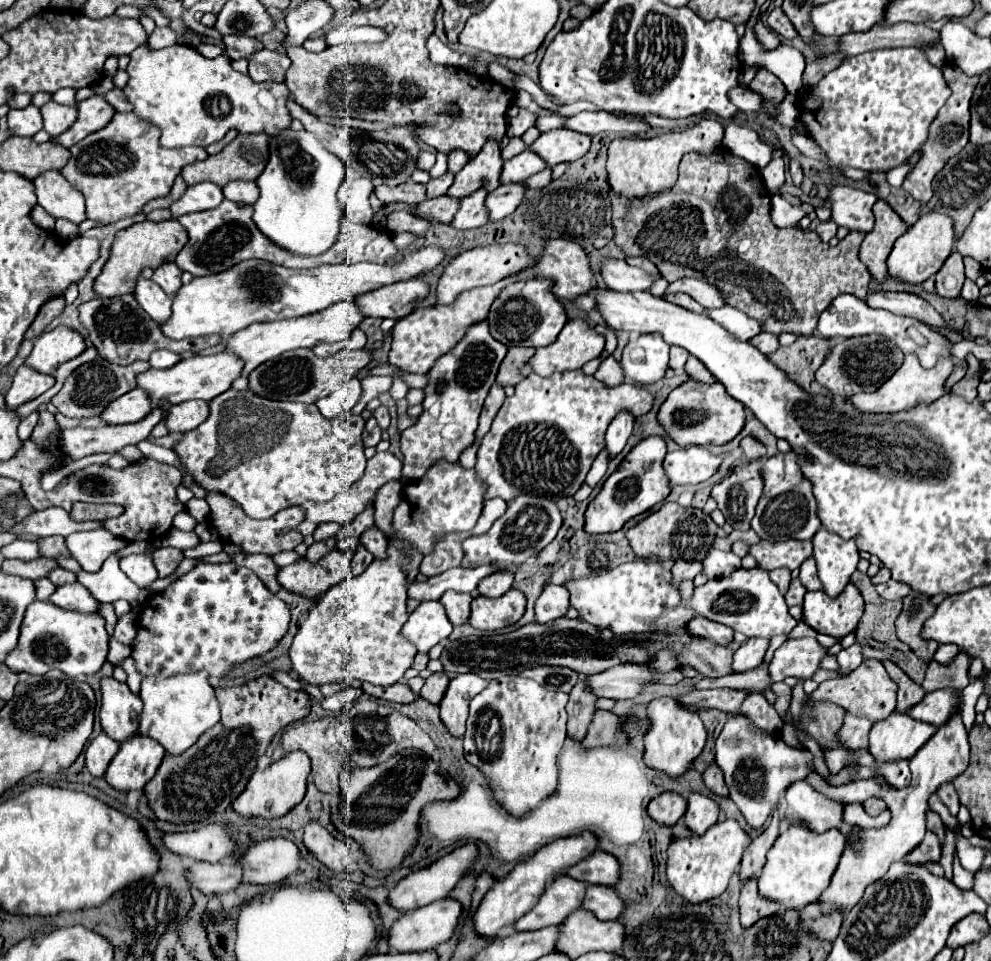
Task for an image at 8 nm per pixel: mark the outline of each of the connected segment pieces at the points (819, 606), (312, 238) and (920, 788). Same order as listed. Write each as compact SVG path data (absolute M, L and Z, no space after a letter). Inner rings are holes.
M853 584L837 598L829 598L823 590L807 592L803 600L803 622L819 634L843 638L853 632L863 614L861 594Z
M292 119L289 130L281 132L281 138L271 138L269 162L263 174L255 180L259 186L259 200L253 204L253 222L279 248L285 248L297 256L319 256L337 242L341 232L345 212L337 200L337 192L347 178L347 166L339 156L333 156L329 150L325 150L311 132L303 129L299 120Z
M957 712L945 726L941 726L937 730L937 734L917 752L917 756L913 756L909 760L909 768L913 774L911 786L903 788L903 790L895 790L889 786L881 786L875 780L855 780L849 784L840 786L831 786L817 772L811 772L805 779L815 790L825 794L825 796L835 796L837 800L843 802L855 802L855 800L867 800L871 796L885 800L889 812L891 812L891 822L889 826L881 828L881 830L857 830L857 838L859 838L859 850L853 850L853 830L847 830L847 846L845 852L839 860L839 866L831 878L829 888L821 894L819 904L821 904L821 912L823 914L831 914L831 912L841 912L847 914L851 912L853 904L857 904L865 892L865 888L877 880L881 880L881 876L885 876L885 872L889 870L889 866L897 860L903 860L913 848L917 848L917 844L921 844L923 836L925 836L925 812L927 812L927 798L937 792L937 788L941 784L953 782L953 778L957 778L957 774L965 772L969 764L969 742L967 742L967 730L961 722L961 712Z

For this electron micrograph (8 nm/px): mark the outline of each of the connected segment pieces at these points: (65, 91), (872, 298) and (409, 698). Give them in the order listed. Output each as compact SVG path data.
M61 88L53 94L53 100L59 104L75 104L75 90L73 88Z
M871 292L867 296L867 302L871 308L883 308L893 314L909 316L915 320L921 320L923 324L929 324L931 328L949 328L947 322L941 318L941 314L923 298L915 294L897 294L897 292Z
M365 682L363 684L363 692L369 694L369 696L375 696L375 698L383 698L383 700L389 700L389 702L397 702L397 704L411 704L417 698L405 684L393 684L389 688L377 688L377 686Z

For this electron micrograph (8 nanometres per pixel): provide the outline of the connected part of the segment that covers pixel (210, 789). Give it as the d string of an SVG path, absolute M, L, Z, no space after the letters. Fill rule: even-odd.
M263 676L245 686L217 688L221 720L209 728L181 756L165 756L153 780L143 790L157 820L189 824L221 814L245 790L257 760L265 754L271 738L287 724L303 720L311 710L307 692L295 692L271 676Z

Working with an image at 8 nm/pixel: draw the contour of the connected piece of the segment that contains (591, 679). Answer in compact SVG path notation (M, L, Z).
M623 664L607 668L599 674L585 676L585 684L595 696L623 700L635 698L643 690L643 682L649 678L657 678L659 684L677 684L679 680L683 680L683 674L679 668L667 674L659 674L641 664Z

